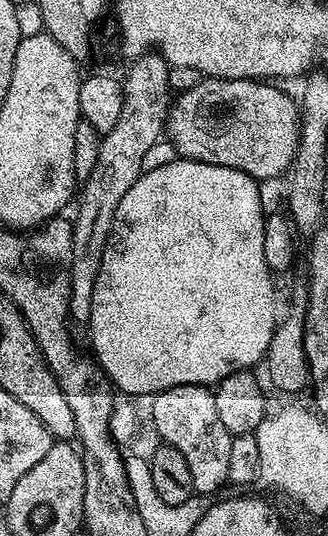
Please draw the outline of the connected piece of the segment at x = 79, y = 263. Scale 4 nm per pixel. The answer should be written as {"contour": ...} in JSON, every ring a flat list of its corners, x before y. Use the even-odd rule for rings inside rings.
{"contour":[[149,51,143,57,131,62,128,74,122,77,124,98,122,99,122,115,118,119,114,131,103,134,98,151,98,163,94,163,94,171,83,178,78,189,80,206,76,209,76,217,72,221,72,262,70,263,70,303,68,316,73,326,87,326,94,299,94,283,98,279,98,267,102,267,102,255,106,251,108,236,118,211,118,203,122,203,122,195,134,187,134,183,145,172,144,160,148,152,155,147,166,133,168,114,174,100,168,94,168,72,170,66,159,53]]}

